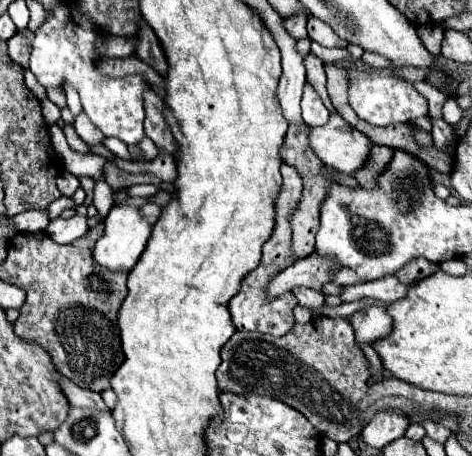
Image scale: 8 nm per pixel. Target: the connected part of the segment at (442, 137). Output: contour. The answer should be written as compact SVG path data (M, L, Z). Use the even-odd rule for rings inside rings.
M432 119L432 137L436 147L448 147L454 139L454 129L444 121L444 119Z

